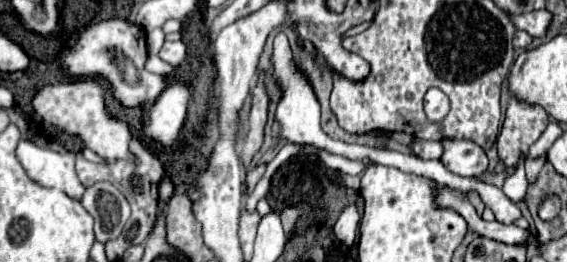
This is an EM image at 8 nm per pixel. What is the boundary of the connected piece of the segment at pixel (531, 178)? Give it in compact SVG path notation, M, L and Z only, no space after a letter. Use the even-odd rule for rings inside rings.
M540 155L540 157L536 157L536 159L532 159L532 157L526 157L526 179L528 179L528 183L532 185L534 181L536 181L536 175L540 173L540 169L542 169L542 165L546 163L546 155Z

